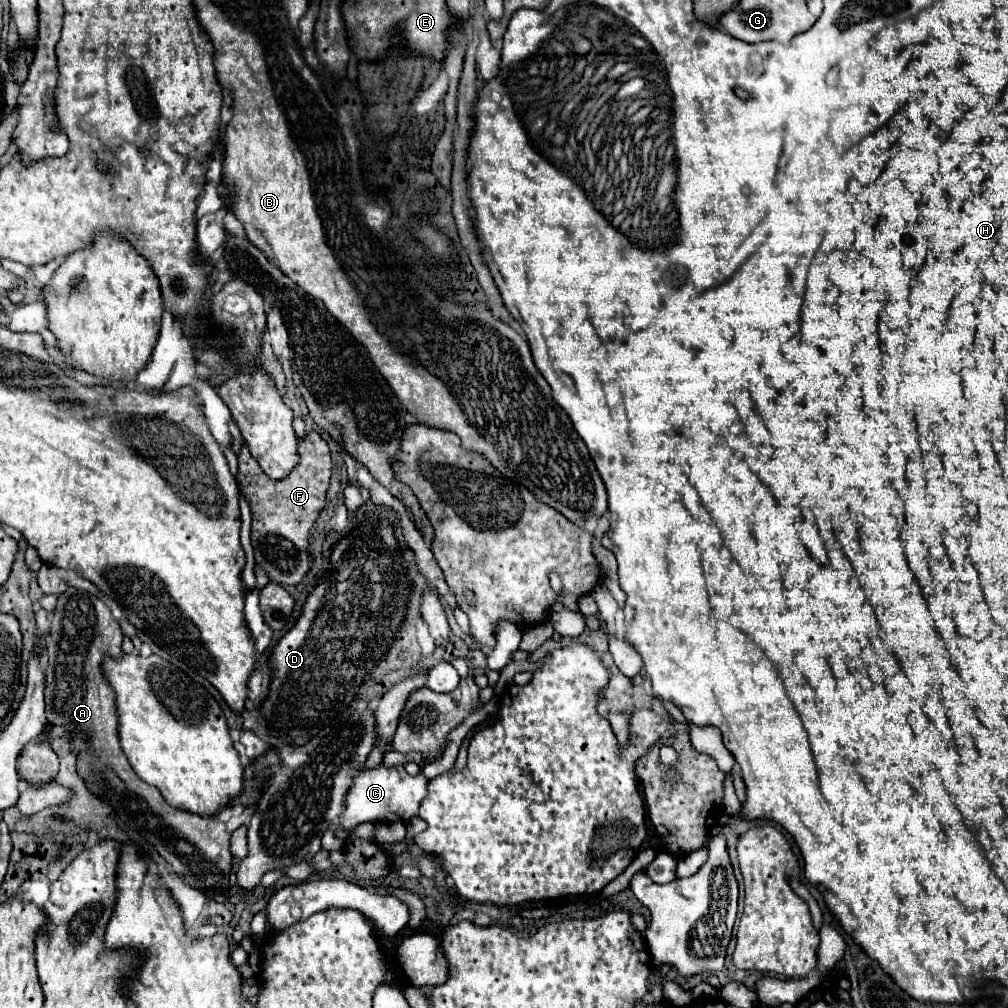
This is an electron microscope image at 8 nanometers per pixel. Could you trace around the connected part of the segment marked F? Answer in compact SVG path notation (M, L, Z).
M308 431L304 439L298 439L298 455L298 465L284 479L276 481L260 469L258 461L248 451L248 445L242 443L236 475L240 493L250 503L252 511L250 543L254 547L256 565L268 573L270 581L288 585L300 583L304 573L310 569L308 531L324 507L332 471L328 443L316 431Z

